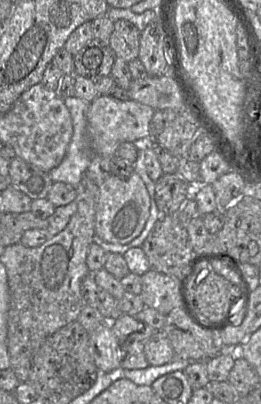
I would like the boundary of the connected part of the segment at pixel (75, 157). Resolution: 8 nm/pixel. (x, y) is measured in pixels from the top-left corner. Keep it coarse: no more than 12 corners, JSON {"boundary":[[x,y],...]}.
{"boundary":[[64,98],[73,135],[52,181],[77,187],[94,155],[88,145],[90,102]]}

